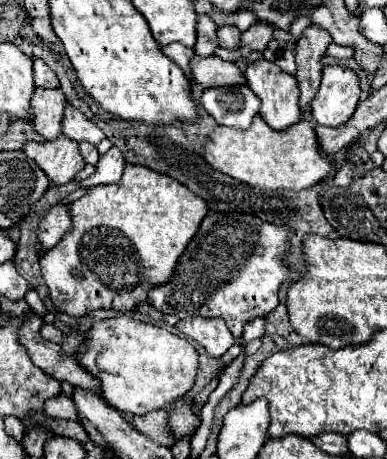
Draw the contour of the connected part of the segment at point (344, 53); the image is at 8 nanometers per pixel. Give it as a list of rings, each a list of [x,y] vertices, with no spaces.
[[[334,42],[331,43],[326,51],[326,55],[331,55],[338,59],[349,59],[353,57],[353,54],[354,51],[351,47],[344,47]]]

